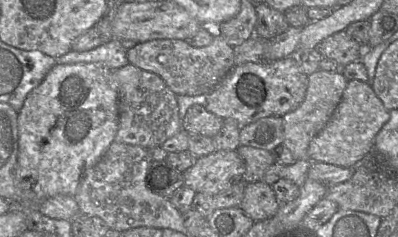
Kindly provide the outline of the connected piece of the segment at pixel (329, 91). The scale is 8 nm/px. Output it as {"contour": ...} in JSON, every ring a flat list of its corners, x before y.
{"contour":[[318,70,308,76,308,87,304,101,294,111,287,113,283,118,285,145,293,154,296,160,309,160,308,147,310,141,329,122,337,108,348,80,341,71,328,72]]}

